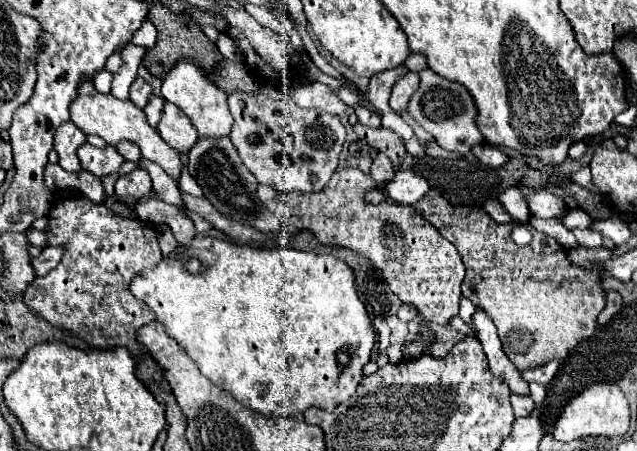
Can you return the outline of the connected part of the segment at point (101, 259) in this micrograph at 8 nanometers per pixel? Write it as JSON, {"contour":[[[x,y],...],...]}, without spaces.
{"contour":[[[79,193],[77,197],[69,195],[53,203],[51,211],[47,213],[47,221],[49,221],[45,229],[47,245],[63,247],[65,253],[59,265],[49,275],[39,277],[27,285],[23,293],[23,303],[29,307],[31,313],[45,319],[49,325],[69,331],[71,335],[77,335],[79,339],[83,339],[93,347],[101,349],[125,347],[135,355],[147,355],[147,351],[135,341],[135,335],[141,327],[153,323],[155,315],[147,305],[143,307],[143,303],[131,295],[129,283],[141,269],[155,267],[163,259],[155,225],[147,225],[137,217],[125,217],[121,213],[115,213],[107,205],[97,205]]]}

